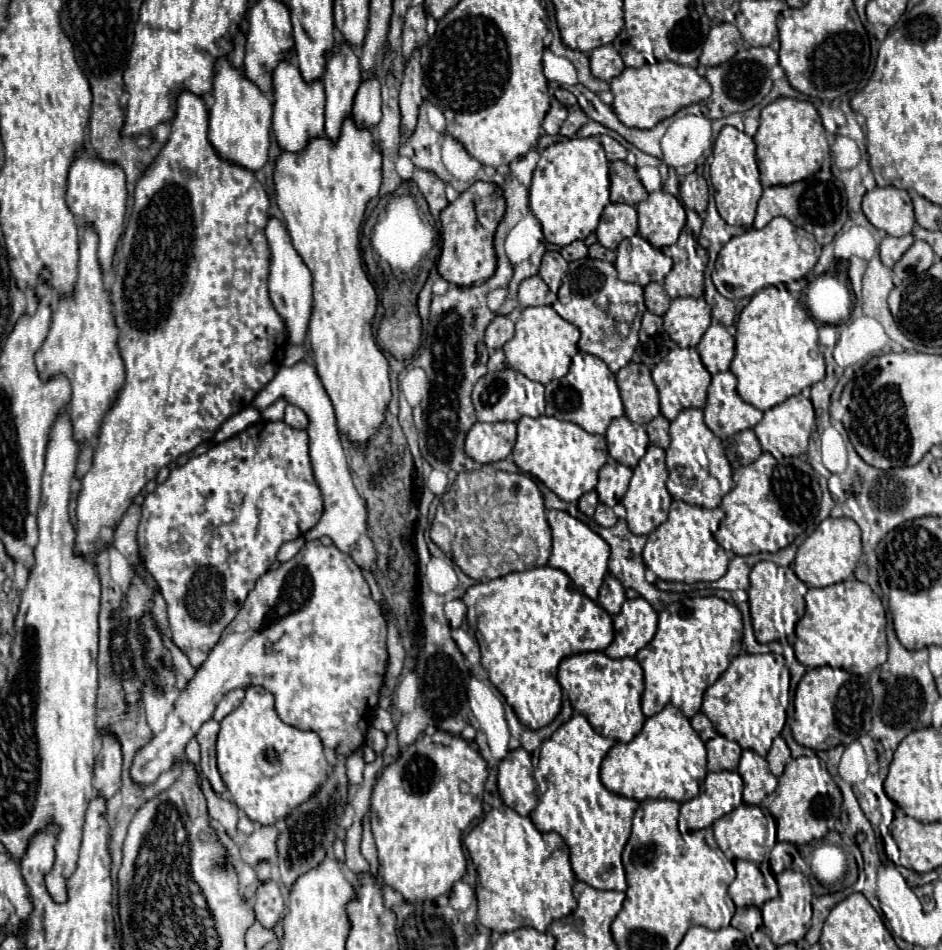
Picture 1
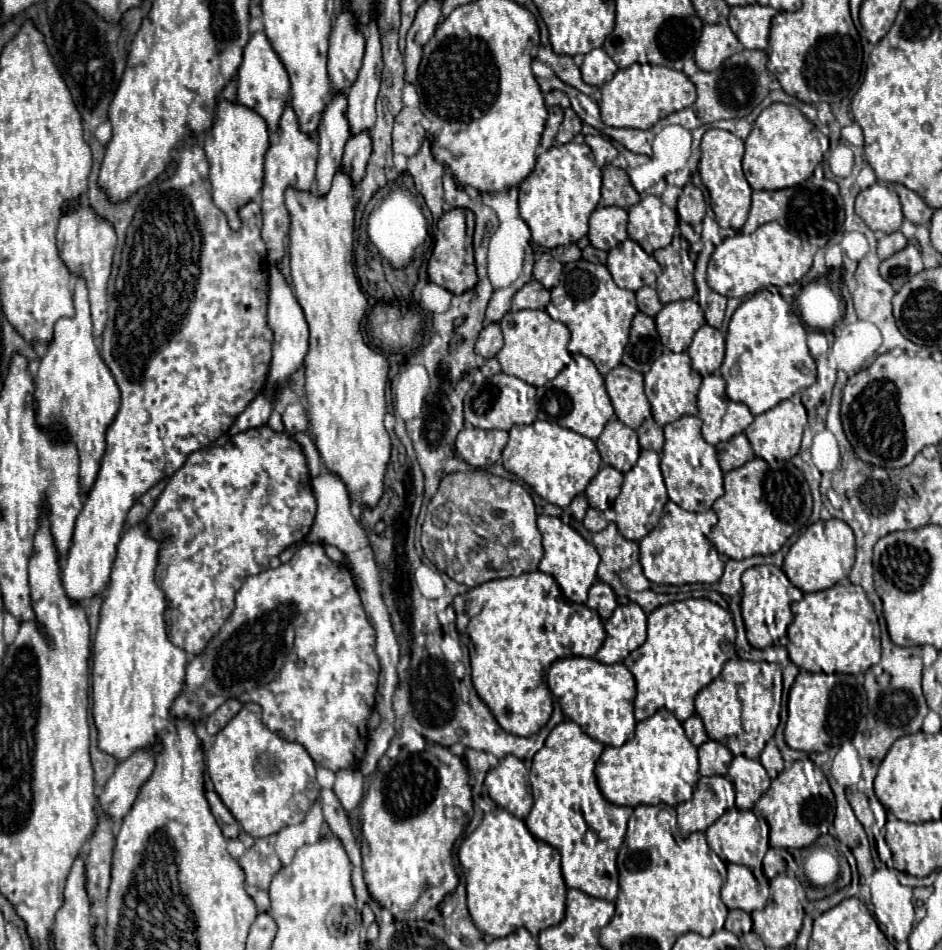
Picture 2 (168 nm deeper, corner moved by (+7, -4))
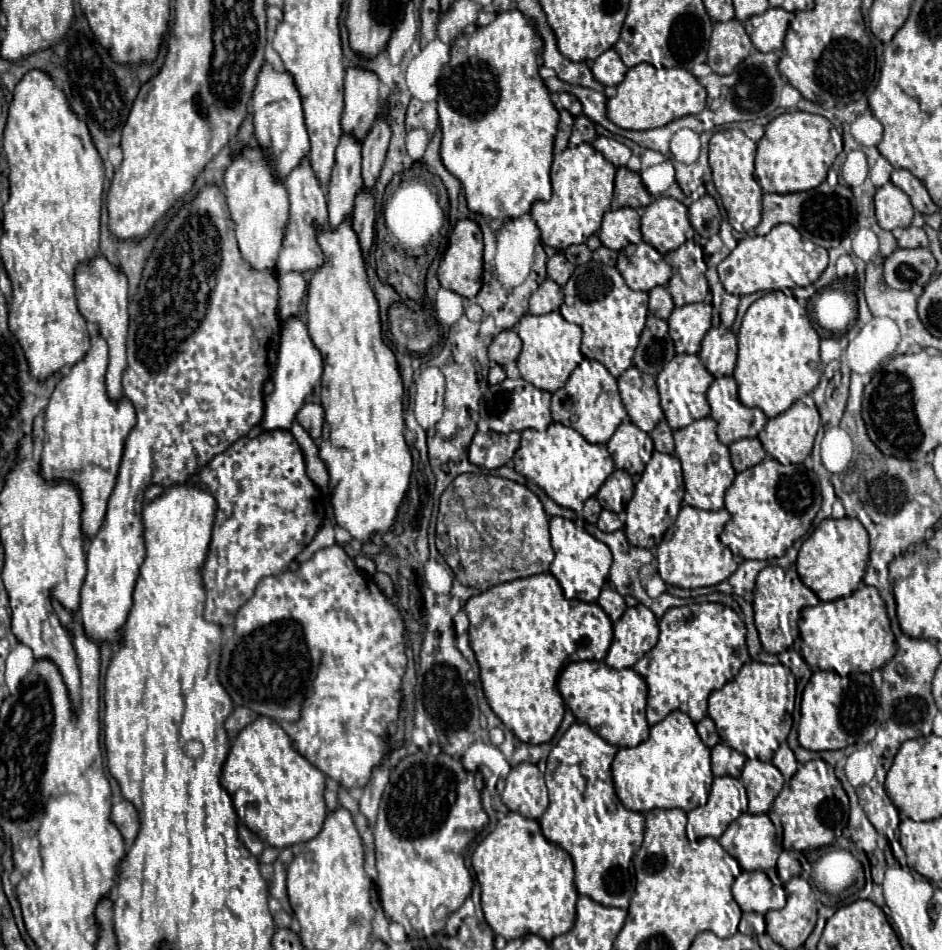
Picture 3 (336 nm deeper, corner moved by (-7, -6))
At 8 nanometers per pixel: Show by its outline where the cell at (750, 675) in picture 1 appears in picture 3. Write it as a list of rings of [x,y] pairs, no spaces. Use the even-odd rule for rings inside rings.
[[[750,660],[742,666],[736,678],[710,694],[708,716],[714,720],[722,744],[738,750],[746,758],[770,762],[772,754],[792,728],[795,696],[796,680],[786,666]]]

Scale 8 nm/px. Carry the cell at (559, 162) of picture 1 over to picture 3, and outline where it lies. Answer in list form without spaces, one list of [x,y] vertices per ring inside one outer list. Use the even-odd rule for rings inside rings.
[[[578,144],[576,148],[566,148],[562,154],[554,156],[552,162],[552,200],[536,202],[530,210],[534,222],[542,232],[542,242],[556,250],[566,250],[572,244],[582,244],[588,236],[600,230],[604,212],[612,202],[616,166],[606,162],[592,144]]]

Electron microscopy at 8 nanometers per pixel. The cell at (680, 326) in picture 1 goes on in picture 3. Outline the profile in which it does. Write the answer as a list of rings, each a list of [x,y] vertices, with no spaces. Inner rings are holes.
[[[704,302],[674,308],[668,318],[668,334],[678,354],[698,354],[704,334],[710,330],[712,306]]]

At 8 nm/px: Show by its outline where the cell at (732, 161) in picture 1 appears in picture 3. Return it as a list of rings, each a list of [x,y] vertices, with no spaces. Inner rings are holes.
[[[718,130],[710,138],[710,168],[714,186],[728,212],[728,222],[740,234],[754,230],[762,212],[762,188],[754,180],[754,156],[756,144],[742,130]]]

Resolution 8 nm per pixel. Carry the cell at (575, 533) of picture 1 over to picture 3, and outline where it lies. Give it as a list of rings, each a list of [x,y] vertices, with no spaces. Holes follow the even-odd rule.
[[[554,516],[550,520],[550,536],[554,560],[550,564],[550,574],[560,582],[562,592],[568,600],[576,598],[582,602],[596,602],[602,586],[608,580],[608,572],[612,566],[612,554],[606,544],[590,536],[586,530],[578,530],[572,520]]]

